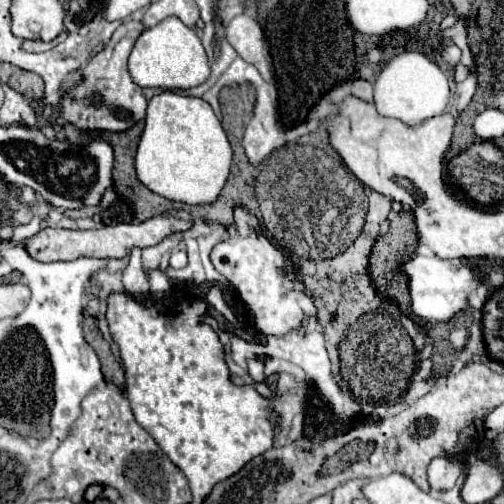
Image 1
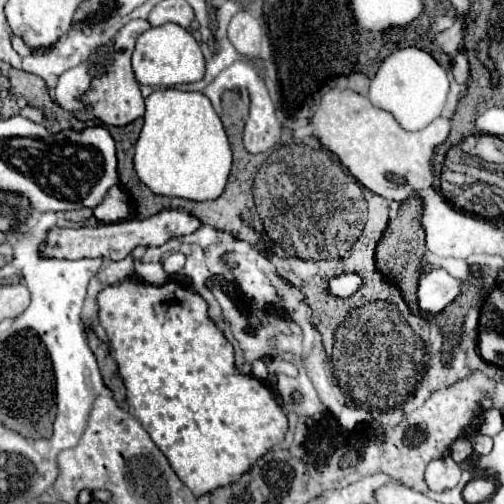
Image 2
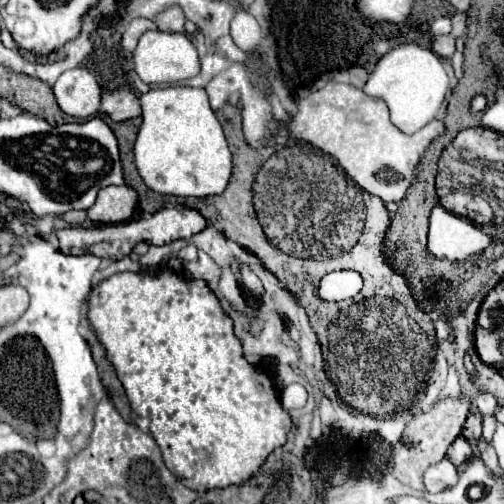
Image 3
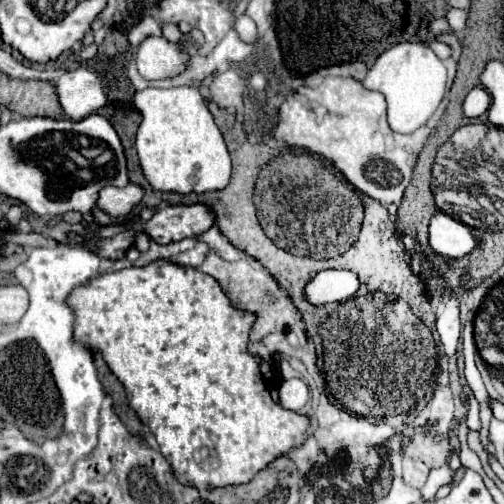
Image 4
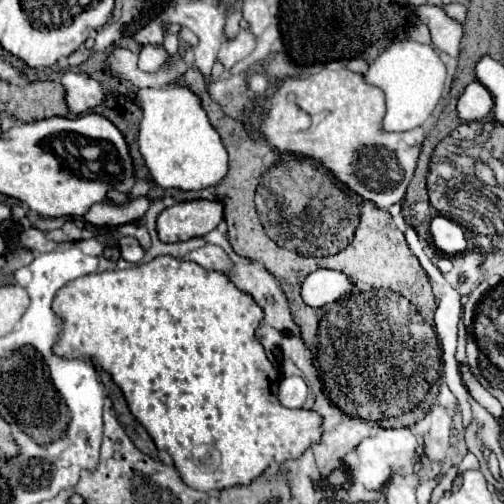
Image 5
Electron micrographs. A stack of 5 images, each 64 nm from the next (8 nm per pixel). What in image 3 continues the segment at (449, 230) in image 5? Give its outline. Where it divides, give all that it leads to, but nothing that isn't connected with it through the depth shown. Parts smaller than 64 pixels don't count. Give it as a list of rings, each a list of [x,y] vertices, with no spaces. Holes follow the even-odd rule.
[[[440,204],[432,208],[428,226],[428,252],[440,260],[466,260],[468,256],[482,254],[490,244],[494,244],[492,236],[488,236],[480,226],[448,212]]]

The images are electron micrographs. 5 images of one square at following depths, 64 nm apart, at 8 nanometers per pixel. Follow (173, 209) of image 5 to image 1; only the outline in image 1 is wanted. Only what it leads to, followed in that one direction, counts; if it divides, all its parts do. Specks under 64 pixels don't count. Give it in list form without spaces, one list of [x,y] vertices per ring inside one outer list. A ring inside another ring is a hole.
[[[158,216],[152,220],[146,220],[142,224],[112,224],[104,228],[94,230],[62,230],[62,228],[42,228],[36,236],[26,238],[24,246],[28,254],[38,262],[56,262],[56,260],[76,260],[78,256],[88,258],[124,258],[130,254],[132,248],[142,246],[154,246],[164,236],[172,232],[184,232],[192,226],[188,220],[170,218],[170,216]]]

